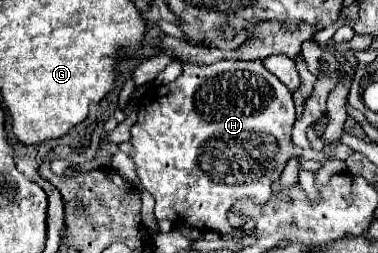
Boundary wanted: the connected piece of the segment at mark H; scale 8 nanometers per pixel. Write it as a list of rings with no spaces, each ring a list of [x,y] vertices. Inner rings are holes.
[[[218,61],[214,65],[184,65],[184,73],[168,83],[168,85],[156,85],[152,87],[142,101],[142,109],[138,113],[138,121],[134,123],[134,127],[130,129],[130,145],[134,147],[134,153],[130,155],[134,165],[136,165],[136,173],[140,177],[140,183],[154,195],[156,199],[156,207],[154,207],[154,215],[156,219],[168,219],[174,225],[188,225],[194,229],[210,229],[216,231],[220,235],[232,234],[239,232],[249,232],[254,228],[254,221],[247,217],[245,224],[241,227],[232,227],[228,223],[228,209],[232,207],[232,203],[240,197],[258,197],[260,203],[266,203],[270,199],[272,193],[272,183],[280,179],[282,169],[286,165],[286,161],[290,157],[304,157],[310,159],[308,153],[312,151],[304,151],[304,149],[296,149],[292,143],[292,125],[296,121],[296,111],[294,111],[294,101],[292,101],[292,93],[290,89],[280,83],[280,79],[276,75],[272,75],[262,61]]]

